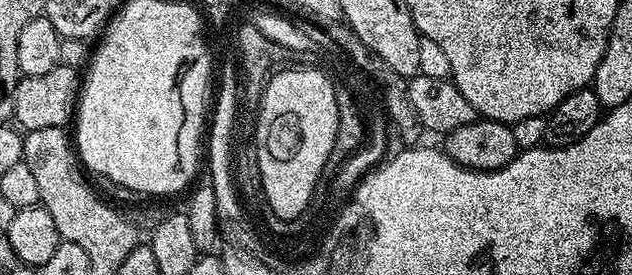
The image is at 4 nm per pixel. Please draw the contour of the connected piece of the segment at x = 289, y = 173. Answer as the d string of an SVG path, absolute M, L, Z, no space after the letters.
M287 68L284 72L279 70L267 80L261 93L261 100L263 100L263 105L259 108L259 125L254 126L253 135L255 137L255 155L259 159L260 182L264 190L264 196L277 218L283 220L297 219L299 215L308 211L308 208L316 199L317 189L324 179L325 162L329 162L329 150L333 150L333 138L337 138L337 98L335 97L332 77L327 72L326 74L323 73L319 68Z

